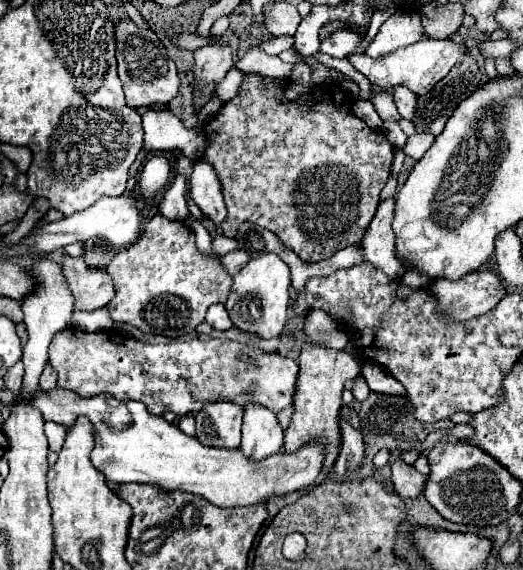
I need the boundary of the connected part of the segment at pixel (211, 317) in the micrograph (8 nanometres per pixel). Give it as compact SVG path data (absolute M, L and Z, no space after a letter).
M214 304L214 306L210 306L210 308L208 308L208 314L206 314L206 322L208 322L212 328L216 328L216 330L228 330L228 328L232 328L232 322L230 322L230 318L228 318L228 314L226 314L224 304Z

